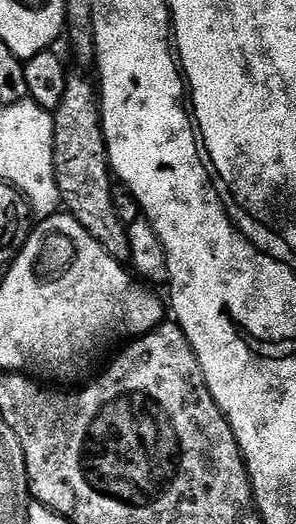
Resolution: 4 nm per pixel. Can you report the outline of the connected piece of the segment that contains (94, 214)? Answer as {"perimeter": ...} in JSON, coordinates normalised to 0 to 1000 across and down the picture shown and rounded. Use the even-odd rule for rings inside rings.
{"perimeter":[[[236,137],[213,191],[179,218],[179,317],[186,342],[206,366],[216,405],[253,420],[375,487],[375,494],[412,502],[436,498],[443,464],[432,435],[389,410],[382,385],[385,340],[368,319],[368,290],[355,279],[355,260],[341,248],[341,204],[334,177],[318,156],[267,141]]]}

